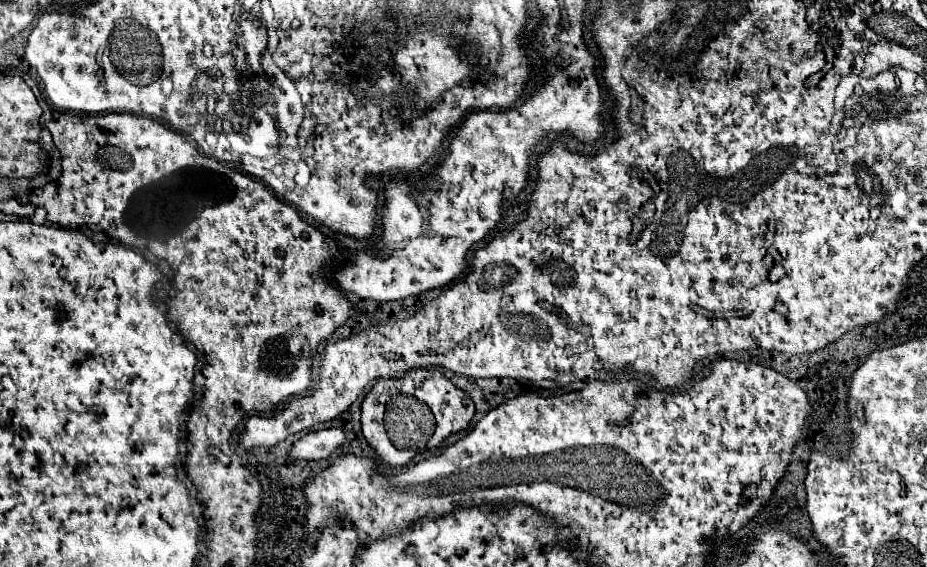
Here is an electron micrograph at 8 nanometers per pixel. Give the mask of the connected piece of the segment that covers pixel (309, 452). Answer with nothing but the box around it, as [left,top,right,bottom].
[287,429,345,461]

